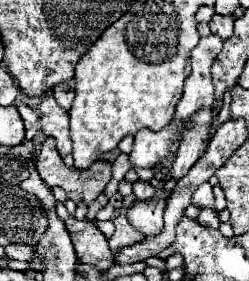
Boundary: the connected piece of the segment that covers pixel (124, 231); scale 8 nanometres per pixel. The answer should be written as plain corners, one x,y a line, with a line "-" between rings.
123,213
117,215
117,219
115,219
115,235
109,239
109,247
111,247
113,253
117,253
119,249
123,249
127,245
139,243
143,239
145,239
145,235
141,235
137,229
133,229
133,225
127,221
127,217

